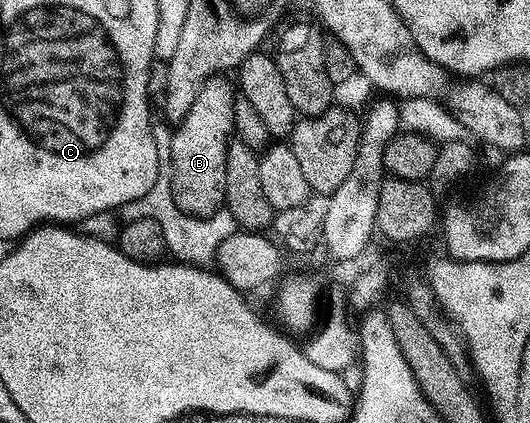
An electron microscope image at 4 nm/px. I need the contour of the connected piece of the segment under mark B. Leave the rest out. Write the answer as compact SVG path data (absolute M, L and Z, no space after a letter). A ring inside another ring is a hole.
M222 74L212 75L203 82L199 88L193 105L189 105L189 113L174 128L175 136L171 139L171 199L178 210L186 215L202 217L211 215L214 211L224 206L223 194L225 193L225 157L227 145L235 129L233 109L237 98L236 88Z

